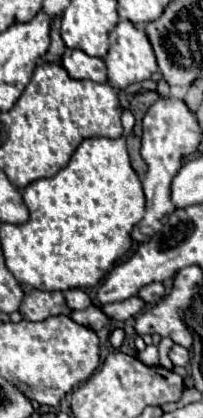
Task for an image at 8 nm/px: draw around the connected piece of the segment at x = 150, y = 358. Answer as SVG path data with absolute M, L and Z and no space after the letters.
M147 346L143 352L137 354L137 358L141 362L145 362L145 366L157 366L159 364L159 354L157 354L155 346Z

